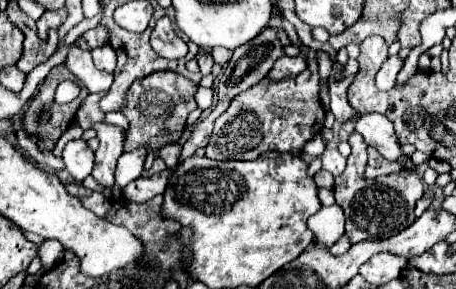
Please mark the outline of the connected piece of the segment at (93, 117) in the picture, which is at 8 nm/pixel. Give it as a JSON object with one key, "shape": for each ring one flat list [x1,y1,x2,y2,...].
{"shape":[[91,93,91,95,83,101,81,109,77,111,77,121,79,121,79,125,81,125,83,129,89,129,91,123,97,123,97,121,103,121,103,119,105,119,105,113,99,109,99,99,101,99,103,95,107,95,107,93]]}

